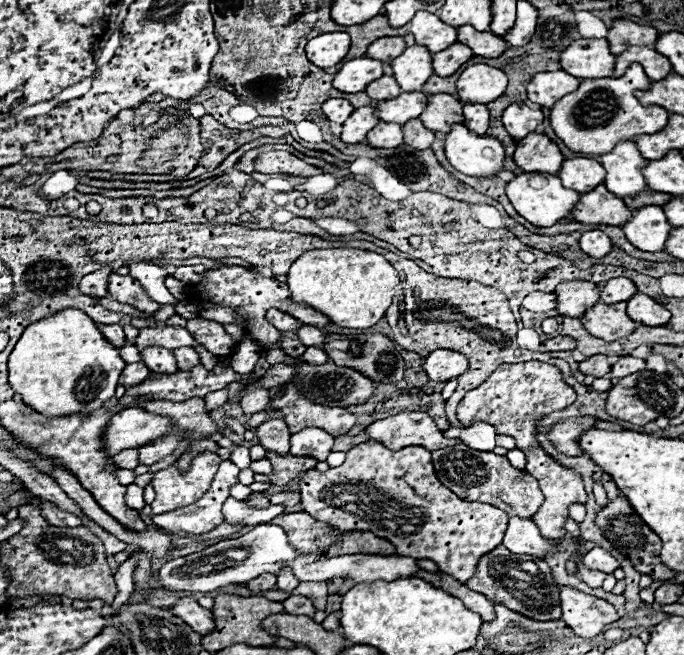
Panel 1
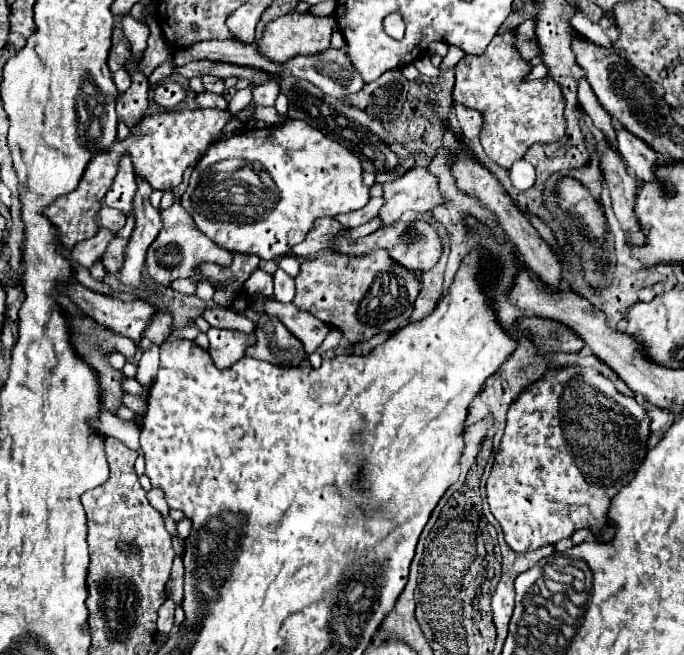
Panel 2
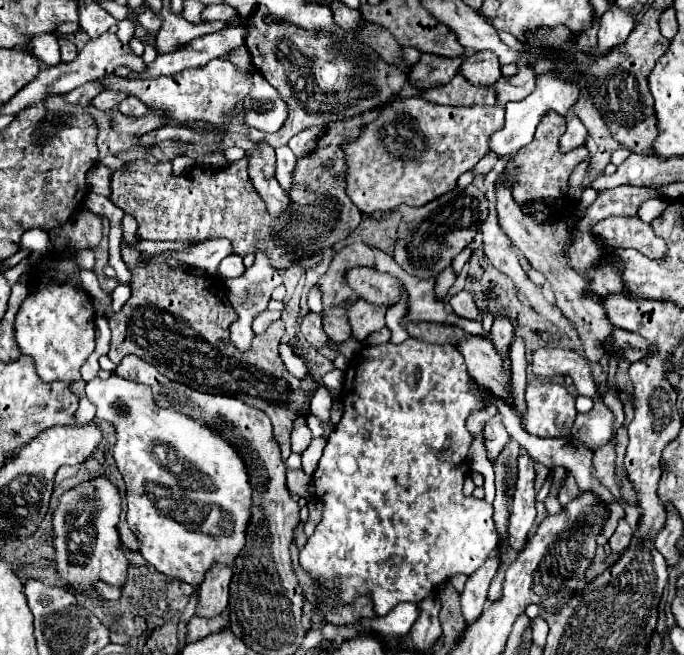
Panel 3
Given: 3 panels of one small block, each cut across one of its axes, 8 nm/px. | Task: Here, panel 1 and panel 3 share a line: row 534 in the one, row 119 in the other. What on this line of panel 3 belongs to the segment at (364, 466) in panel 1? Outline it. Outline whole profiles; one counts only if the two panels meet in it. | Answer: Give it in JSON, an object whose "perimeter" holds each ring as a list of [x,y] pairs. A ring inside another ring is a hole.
{"perimeter":[[[424,98],[412,100],[396,100],[396,104],[384,104],[380,108],[380,116],[374,124],[360,134],[360,140],[344,146],[346,152],[346,192],[352,202],[364,214],[390,212],[400,204],[422,206],[434,198],[440,198],[448,190],[456,188],[460,174],[472,170],[478,160],[490,152],[490,136],[504,126],[504,108],[502,106],[442,106],[428,102]]]}

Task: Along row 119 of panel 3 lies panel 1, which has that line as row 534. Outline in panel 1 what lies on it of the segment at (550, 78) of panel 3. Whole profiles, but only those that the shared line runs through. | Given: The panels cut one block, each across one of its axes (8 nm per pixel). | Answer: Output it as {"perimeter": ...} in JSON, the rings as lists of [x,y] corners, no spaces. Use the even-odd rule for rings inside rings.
{"perimeter":[[[512,516],[508,522],[508,530],[506,530],[502,544],[512,554],[530,554],[536,558],[544,558],[550,552],[558,552],[554,542],[556,540],[540,536],[538,526],[530,518]]]}

